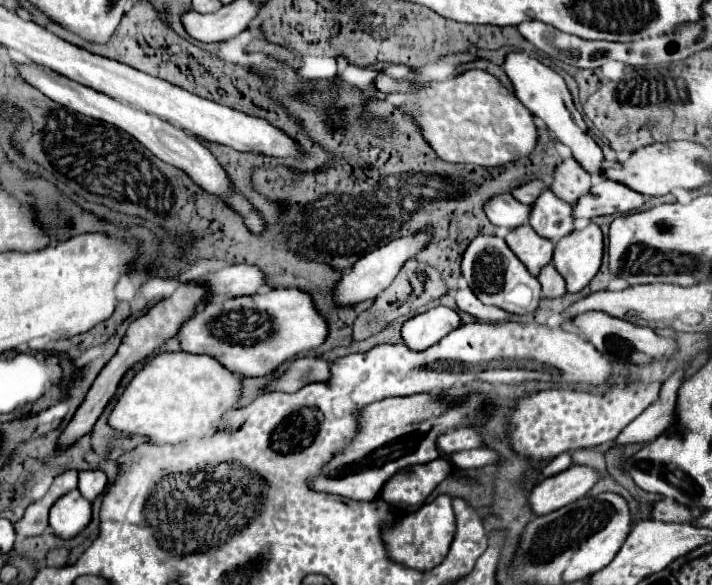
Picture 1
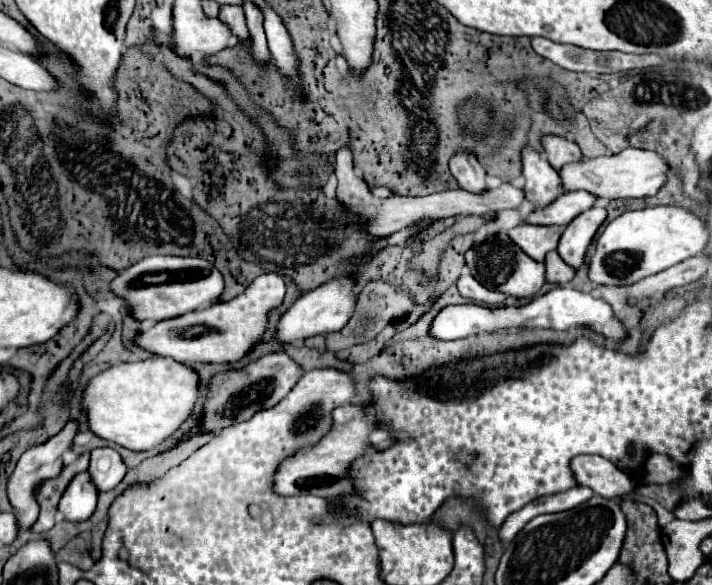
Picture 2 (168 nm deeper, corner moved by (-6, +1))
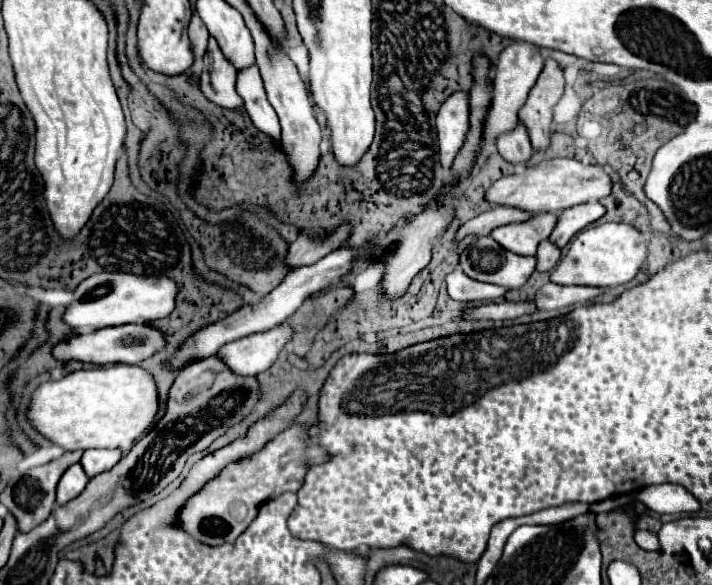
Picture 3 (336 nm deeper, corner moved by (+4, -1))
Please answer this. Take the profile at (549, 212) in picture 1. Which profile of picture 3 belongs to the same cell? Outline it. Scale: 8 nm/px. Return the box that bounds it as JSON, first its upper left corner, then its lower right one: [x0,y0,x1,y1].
[498,122,534,166]

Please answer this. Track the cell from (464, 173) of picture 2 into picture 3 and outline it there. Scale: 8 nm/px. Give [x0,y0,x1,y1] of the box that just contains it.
[436,92,470,170]

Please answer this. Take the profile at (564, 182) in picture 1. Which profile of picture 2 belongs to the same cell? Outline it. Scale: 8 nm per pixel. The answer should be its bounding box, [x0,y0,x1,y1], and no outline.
[542,134,582,170]

